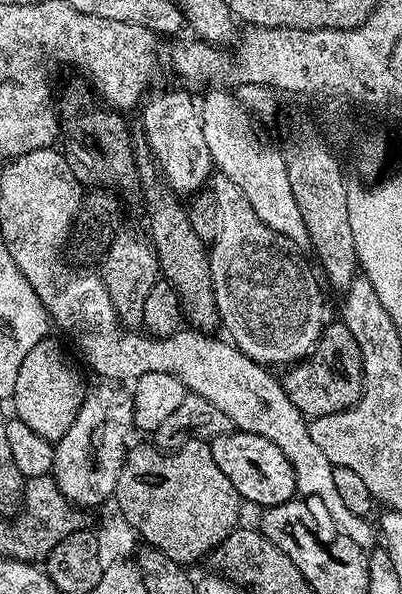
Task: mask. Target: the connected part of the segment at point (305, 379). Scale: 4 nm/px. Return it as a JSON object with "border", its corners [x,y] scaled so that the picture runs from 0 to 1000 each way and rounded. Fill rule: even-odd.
{"border":[[[851,540],[818,542],[799,561],[774,598],[719,616],[701,631],[701,643],[721,675],[741,682],[759,702],[828,699],[878,685],[905,653],[900,594],[881,561]]]}

